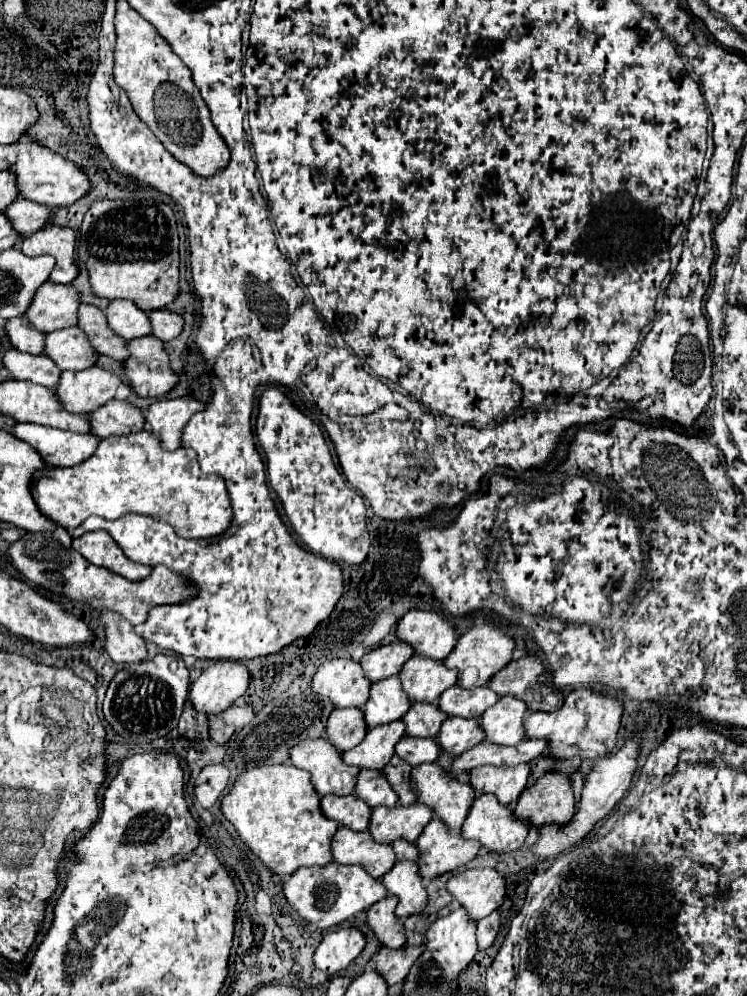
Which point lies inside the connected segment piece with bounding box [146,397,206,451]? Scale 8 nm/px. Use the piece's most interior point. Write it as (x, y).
(166, 418)

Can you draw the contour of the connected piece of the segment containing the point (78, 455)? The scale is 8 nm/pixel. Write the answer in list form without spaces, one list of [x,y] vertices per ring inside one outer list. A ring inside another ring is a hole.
[[[18,423],[14,435],[36,445],[44,461],[52,467],[74,467],[94,455],[98,437],[92,433],[72,433],[36,423]]]

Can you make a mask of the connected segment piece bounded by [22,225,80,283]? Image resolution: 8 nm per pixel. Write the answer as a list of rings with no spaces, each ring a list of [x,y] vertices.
[[[48,225],[22,241],[22,251],[28,257],[36,255],[52,255],[56,259],[56,267],[50,275],[54,283],[72,283],[78,275],[78,265],[74,263],[74,247],[76,247],[76,233],[68,227]]]

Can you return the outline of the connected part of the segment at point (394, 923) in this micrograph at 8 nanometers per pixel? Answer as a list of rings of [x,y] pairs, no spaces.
[[[386,897],[368,909],[368,923],[372,931],[376,933],[380,943],[390,949],[398,949],[406,943],[404,925],[394,915],[396,905],[398,897]]]

